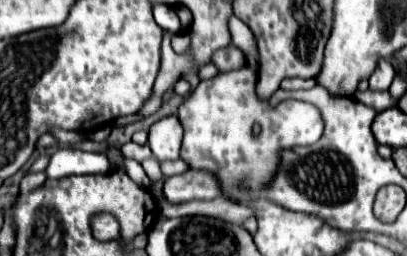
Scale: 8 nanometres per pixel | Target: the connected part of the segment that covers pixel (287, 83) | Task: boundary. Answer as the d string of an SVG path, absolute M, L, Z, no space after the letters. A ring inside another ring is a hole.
M285 78L281 82L283 90L309 90L311 86L315 86L315 80L303 80L303 78Z

